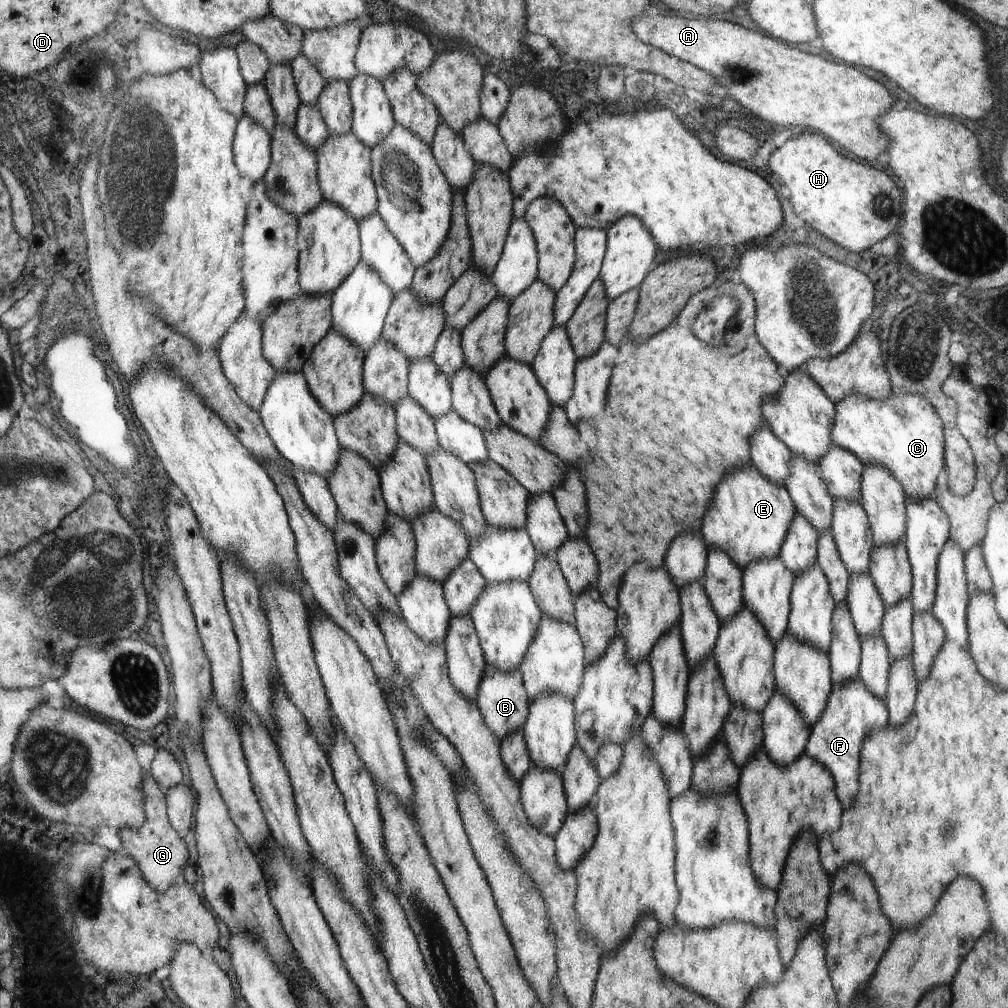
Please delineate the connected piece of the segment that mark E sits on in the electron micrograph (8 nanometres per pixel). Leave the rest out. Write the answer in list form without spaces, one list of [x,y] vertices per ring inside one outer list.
[[[748,463],[746,468],[738,468],[720,484],[720,492],[716,492],[716,504],[708,508],[708,520],[704,520],[703,539],[709,547],[718,547],[725,550],[740,566],[748,568],[752,562],[760,559],[778,558],[782,543],[786,538],[788,527],[795,515],[795,503],[791,499],[790,490],[761,475],[761,472],[752,464]]]

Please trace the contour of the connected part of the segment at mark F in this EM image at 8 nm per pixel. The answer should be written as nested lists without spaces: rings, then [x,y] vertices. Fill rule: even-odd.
[[[856,678],[836,683],[820,720],[809,728],[805,753],[831,770],[835,777],[840,804],[844,811],[854,803],[859,789],[859,767],[864,739],[872,731],[884,731],[890,724],[890,713],[885,700],[872,694],[864,683]]]

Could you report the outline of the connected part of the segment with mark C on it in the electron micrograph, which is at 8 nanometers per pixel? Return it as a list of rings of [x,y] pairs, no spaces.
[[[854,391],[844,402],[835,403],[835,422],[832,428],[831,440],[837,447],[852,452],[863,462],[880,463],[884,465],[903,485],[904,492],[908,497],[915,499],[929,499],[934,497],[937,478],[944,472],[944,437],[943,422],[940,415],[934,410],[932,403],[927,397],[918,393],[900,395],[896,392],[890,393],[886,399],[873,399]]]

